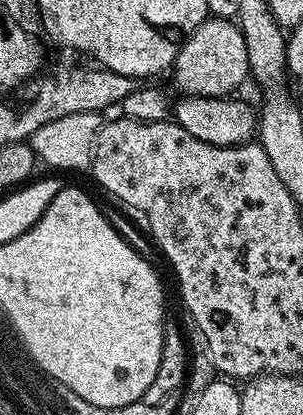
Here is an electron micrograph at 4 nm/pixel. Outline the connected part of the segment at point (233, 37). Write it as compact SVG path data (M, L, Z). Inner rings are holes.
M207 17L187 37L178 56L174 58L172 76L179 92L187 95L229 96L250 75L248 49L244 49L244 37L237 22L229 19Z

